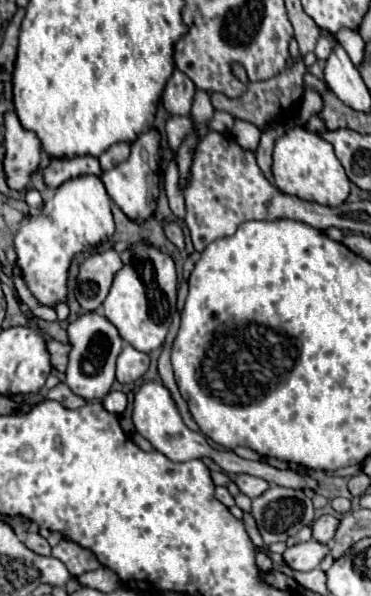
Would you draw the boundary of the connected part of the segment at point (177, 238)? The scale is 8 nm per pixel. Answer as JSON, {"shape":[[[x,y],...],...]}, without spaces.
{"shape":[[[164,223],[164,233],[166,233],[166,237],[178,247],[178,249],[184,249],[184,233],[182,233],[182,227],[178,225],[178,223]]]}

